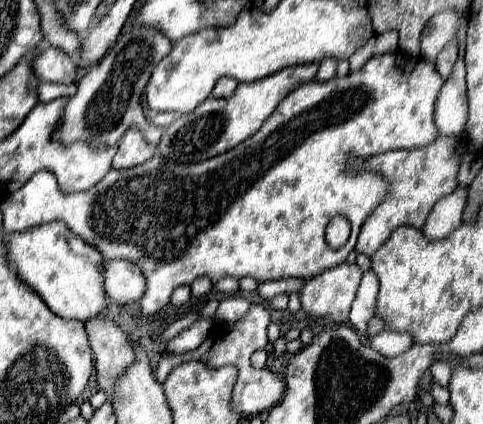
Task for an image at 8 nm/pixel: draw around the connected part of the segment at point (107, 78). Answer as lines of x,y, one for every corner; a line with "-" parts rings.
131,29
119,35
113,49
101,59
101,63
89,67
81,77
77,93
65,105
65,123
59,129
57,137
63,143
89,141
91,145
115,145
121,141
125,131
139,129
147,143
157,145
163,129
151,125
141,107
141,93
149,81
153,65
161,61
171,49
171,41
153,29

